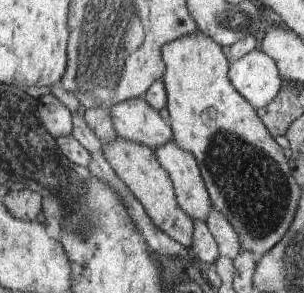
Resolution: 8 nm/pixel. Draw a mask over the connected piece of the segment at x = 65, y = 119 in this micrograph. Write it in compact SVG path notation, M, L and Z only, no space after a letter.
M51 94L40 98L40 112L47 130L55 139L74 134L74 116L71 110Z

